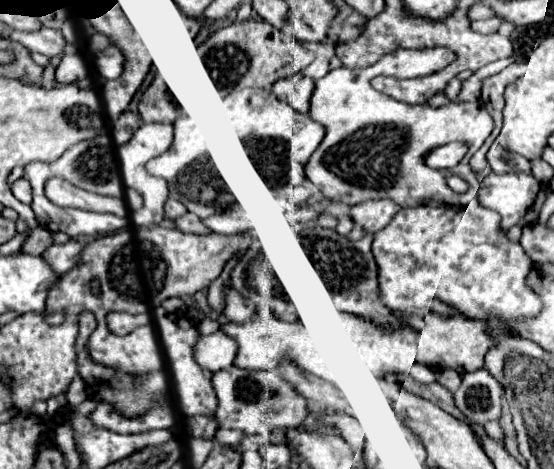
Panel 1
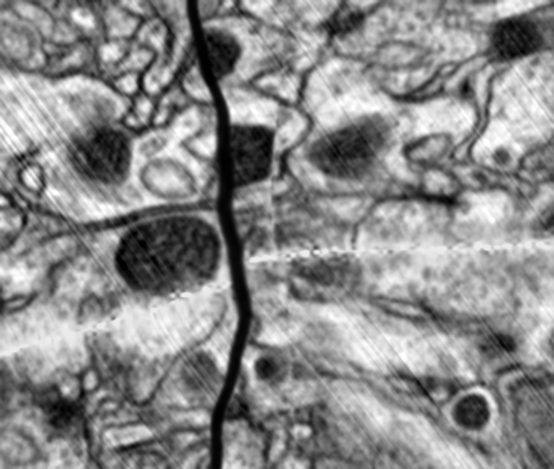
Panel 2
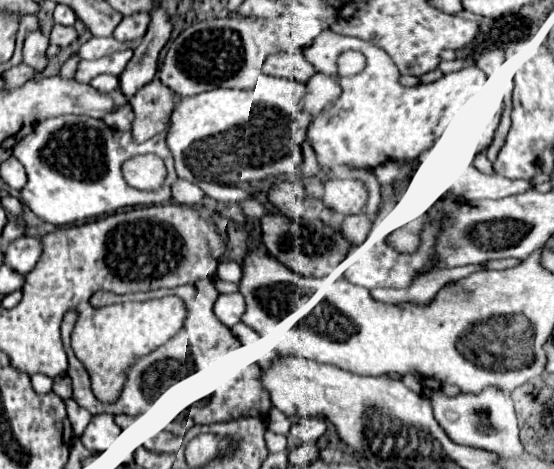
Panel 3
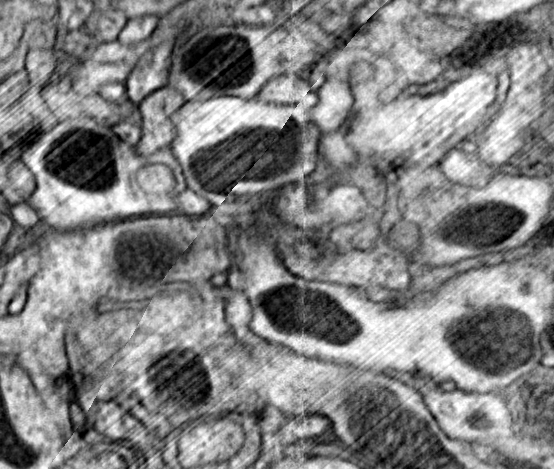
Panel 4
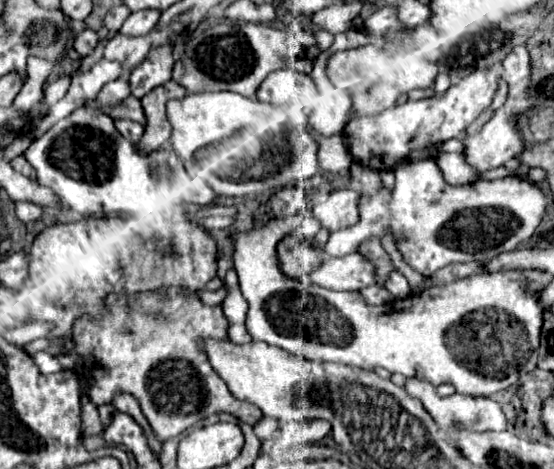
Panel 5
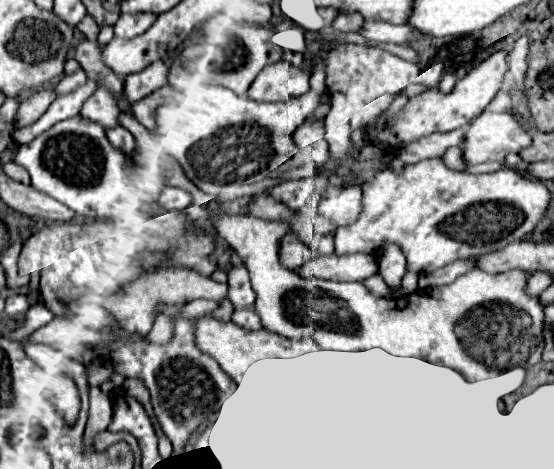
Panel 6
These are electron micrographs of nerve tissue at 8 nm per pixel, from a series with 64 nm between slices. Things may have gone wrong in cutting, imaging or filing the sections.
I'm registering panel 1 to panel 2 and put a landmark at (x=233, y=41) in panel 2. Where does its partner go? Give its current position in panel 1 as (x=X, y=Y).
(x=251, y=47)

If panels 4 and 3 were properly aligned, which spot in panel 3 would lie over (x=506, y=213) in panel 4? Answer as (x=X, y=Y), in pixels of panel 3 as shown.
(x=517, y=224)

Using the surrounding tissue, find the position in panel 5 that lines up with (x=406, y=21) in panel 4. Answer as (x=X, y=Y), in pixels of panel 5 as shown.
(x=397, y=32)

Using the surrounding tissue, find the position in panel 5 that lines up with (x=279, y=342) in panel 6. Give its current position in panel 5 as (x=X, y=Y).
(x=270, y=349)

